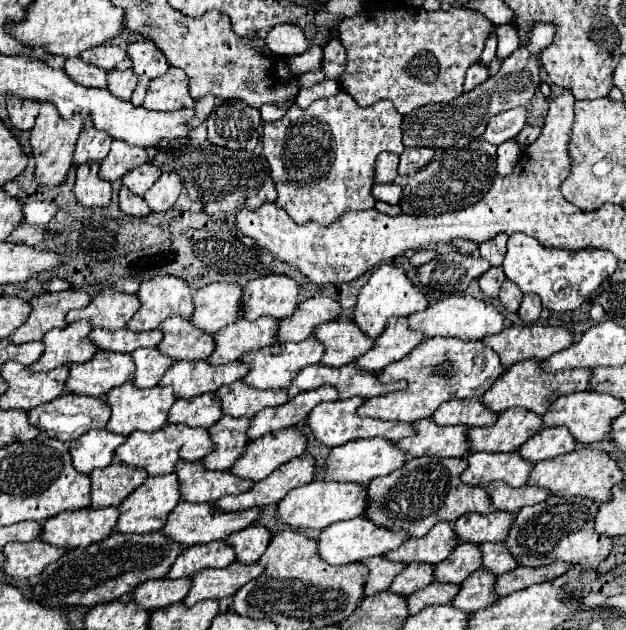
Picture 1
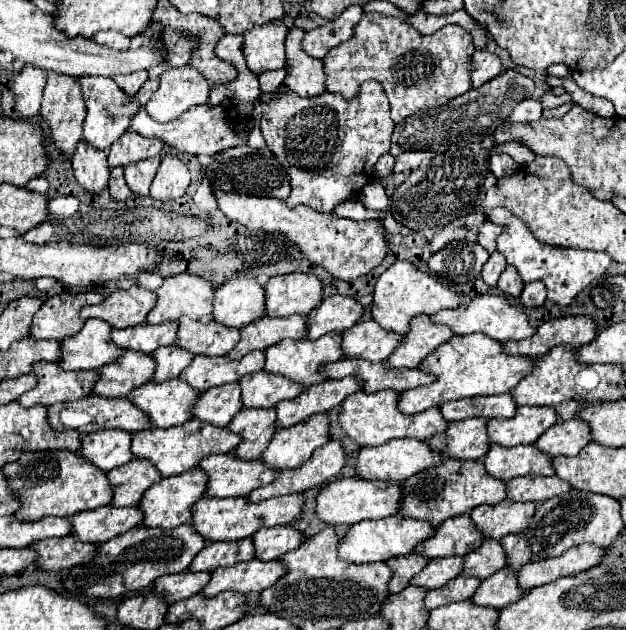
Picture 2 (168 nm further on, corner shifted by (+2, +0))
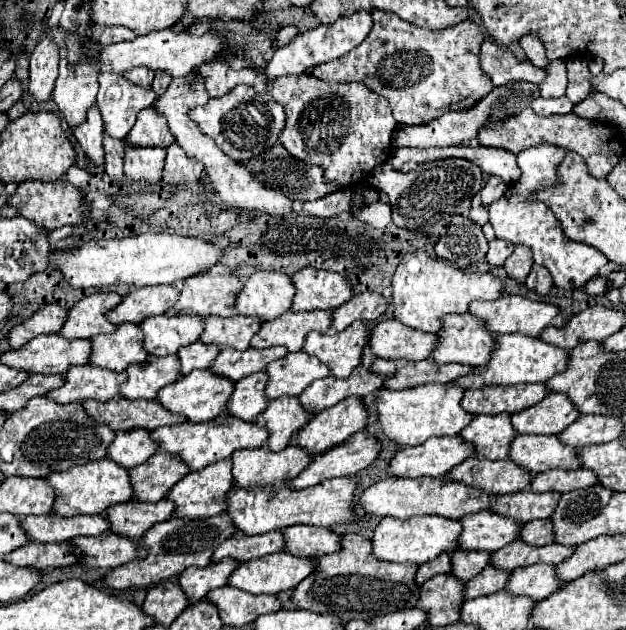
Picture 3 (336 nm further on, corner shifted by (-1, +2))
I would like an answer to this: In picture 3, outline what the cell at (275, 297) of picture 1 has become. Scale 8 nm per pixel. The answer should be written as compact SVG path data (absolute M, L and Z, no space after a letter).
M306 267L294 275L294 311L338 309L352 297L352 283L342 273Z

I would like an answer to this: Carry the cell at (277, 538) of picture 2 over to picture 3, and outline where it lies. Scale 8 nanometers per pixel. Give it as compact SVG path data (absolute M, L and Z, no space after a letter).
M294 525L290 529L282 529L282 533L286 533L284 551L296 557L322 557L342 549L340 535L332 529Z

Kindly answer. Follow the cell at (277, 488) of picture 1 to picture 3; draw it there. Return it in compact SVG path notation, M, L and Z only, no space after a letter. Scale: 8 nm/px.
M358 431L346 443L316 455L310 467L304 469L302 475L290 481L290 487L306 489L326 479L356 475L358 471L366 469L378 457L380 447L382 445L376 437L372 437L366 431Z

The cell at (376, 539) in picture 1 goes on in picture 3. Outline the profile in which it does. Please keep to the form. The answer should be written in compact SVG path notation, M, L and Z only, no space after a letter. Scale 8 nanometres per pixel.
M422 515L410 519L394 519L384 517L374 531L372 545L374 555L382 561L396 561L396 563L426 563L440 553L454 553L458 549L458 537L462 533L462 525L454 519L446 519L440 515Z

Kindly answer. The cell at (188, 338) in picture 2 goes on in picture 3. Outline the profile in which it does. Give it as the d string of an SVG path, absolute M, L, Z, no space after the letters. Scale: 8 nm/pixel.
M210 315L204 319L204 333L200 341L246 351L250 347L250 339L260 331L260 327L262 327L262 321L258 317Z

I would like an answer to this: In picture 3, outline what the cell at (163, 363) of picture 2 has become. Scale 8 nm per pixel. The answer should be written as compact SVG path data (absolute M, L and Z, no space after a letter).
M202 341L182 347L178 351L178 357L182 363L182 375L192 373L194 369L210 369L210 365L218 353L220 353L218 345L206 345Z

